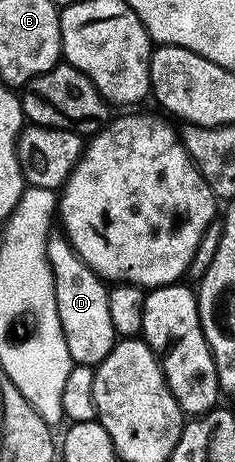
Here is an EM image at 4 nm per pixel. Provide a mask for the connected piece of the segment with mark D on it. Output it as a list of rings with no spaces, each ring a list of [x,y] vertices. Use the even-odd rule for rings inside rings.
[[[63,234],[49,235],[46,257],[50,261],[50,269],[54,273],[58,321],[62,321],[66,349],[70,349],[73,364],[95,369],[112,352],[112,346],[118,342],[114,324],[110,321],[110,301],[105,280],[93,273],[81,261],[78,253],[68,244]]]

